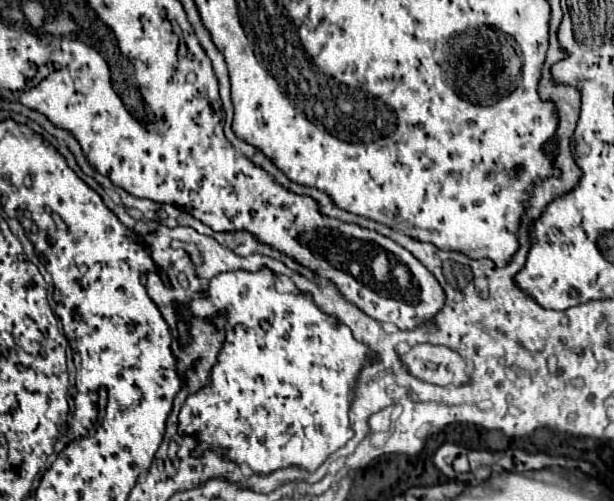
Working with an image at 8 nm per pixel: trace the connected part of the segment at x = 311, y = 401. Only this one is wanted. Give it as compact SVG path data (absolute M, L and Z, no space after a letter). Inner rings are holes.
M262 268L258 272L244 272L244 270L224 272L224 274L218 274L216 278L210 280L208 298L192 300L188 306L184 306L180 310L184 316L200 316L200 318L210 318L210 316L216 316L216 314L224 314L228 324L226 324L224 348L220 350L218 362L212 368L212 382L210 382L208 388L198 390L196 394L188 396L188 400L184 402L184 406L180 410L180 428L178 430L180 430L180 434L198 434L200 436L200 448L198 448L196 454L200 454L204 448L214 446L214 448L220 448L226 454L228 460L232 460L236 464L246 462L254 472L260 472L260 474L266 474L266 472L272 472L272 470L278 470L278 468L284 468L284 466L290 466L290 464L296 464L296 466L306 468L306 470L312 472L328 458L328 454L332 454L334 450L344 446L354 436L354 432L348 426L350 392L354 388L354 382L356 382L356 376L358 376L360 368L364 366L364 362L368 358L368 348L352 338L352 332L350 332L348 326L336 326L330 316L322 314L320 308L312 302L312 298L308 294L300 294L300 292L278 294L274 284L276 284L276 276L268 268Z

